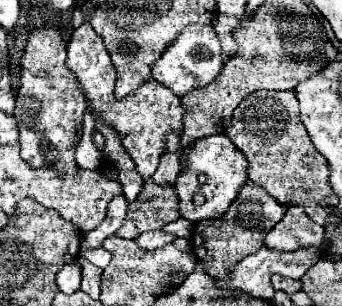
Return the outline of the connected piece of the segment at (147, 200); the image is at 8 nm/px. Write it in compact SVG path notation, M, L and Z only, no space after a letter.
M150 179L144 181L144 189L140 197L128 203L128 213L124 227L117 236L132 240L150 229L160 229L162 223L170 223L180 219L178 199L174 187L160 187Z

